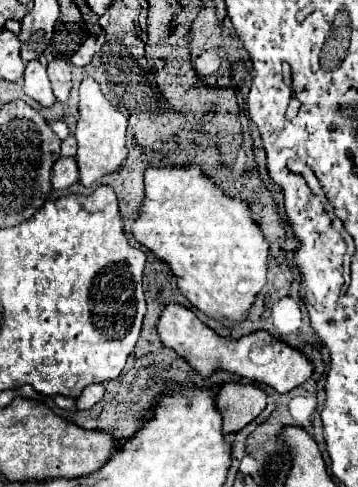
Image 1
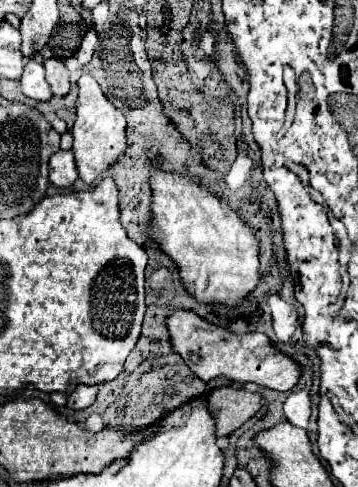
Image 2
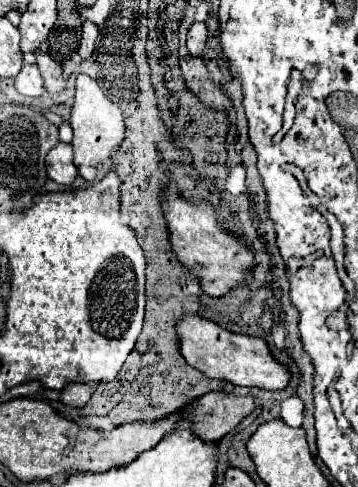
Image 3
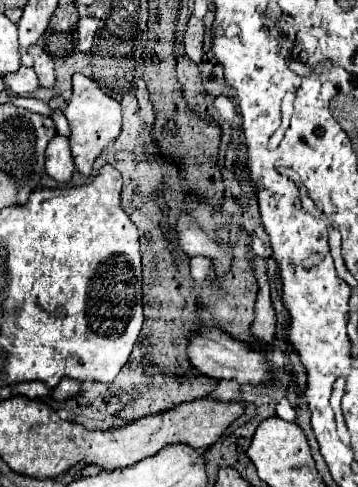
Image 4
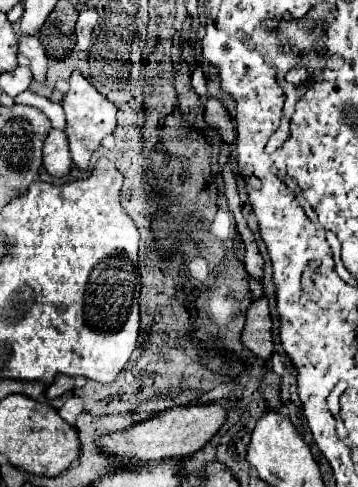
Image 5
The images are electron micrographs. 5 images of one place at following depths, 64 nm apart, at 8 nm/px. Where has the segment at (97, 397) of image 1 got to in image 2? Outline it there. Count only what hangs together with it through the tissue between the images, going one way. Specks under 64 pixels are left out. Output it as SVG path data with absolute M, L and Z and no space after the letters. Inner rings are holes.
M78 386L74 394L68 396L68 408L72 410L84 410L94 404L98 394L98 386Z

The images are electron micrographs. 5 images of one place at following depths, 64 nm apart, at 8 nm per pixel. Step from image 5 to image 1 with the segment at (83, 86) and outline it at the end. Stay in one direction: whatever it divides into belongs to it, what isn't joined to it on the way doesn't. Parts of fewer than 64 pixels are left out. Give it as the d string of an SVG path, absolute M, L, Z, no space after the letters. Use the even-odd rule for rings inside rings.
M84 78L80 84L80 120L76 126L76 140L78 140L76 162L80 168L80 182L84 186L92 186L102 176L120 170L122 162L128 158L126 126L128 118L104 98L98 82L94 82L92 78Z

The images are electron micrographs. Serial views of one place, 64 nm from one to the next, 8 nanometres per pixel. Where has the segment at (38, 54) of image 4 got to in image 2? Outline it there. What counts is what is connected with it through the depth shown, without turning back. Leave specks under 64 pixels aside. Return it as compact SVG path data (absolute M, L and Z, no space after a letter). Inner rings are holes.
M50 58L44 60L44 68L46 68L46 80L54 96L66 96L70 92L70 74L64 62L58 58Z

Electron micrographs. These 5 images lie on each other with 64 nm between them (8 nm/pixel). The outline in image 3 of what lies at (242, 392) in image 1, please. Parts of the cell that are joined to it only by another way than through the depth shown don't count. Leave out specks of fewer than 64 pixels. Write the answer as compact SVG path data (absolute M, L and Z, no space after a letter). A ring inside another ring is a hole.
M222 390L208 392L196 400L196 408L186 408L182 414L192 420L196 436L206 442L218 442L232 432L256 408L252 396L226 394Z

